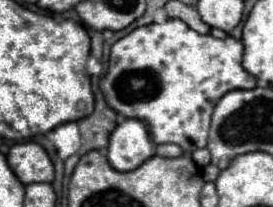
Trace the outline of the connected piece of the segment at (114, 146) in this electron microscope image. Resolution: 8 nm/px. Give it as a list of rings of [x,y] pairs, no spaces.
[[[126,119],[120,123],[108,145],[108,161],[116,171],[132,171],[154,155],[154,143],[142,121]]]

